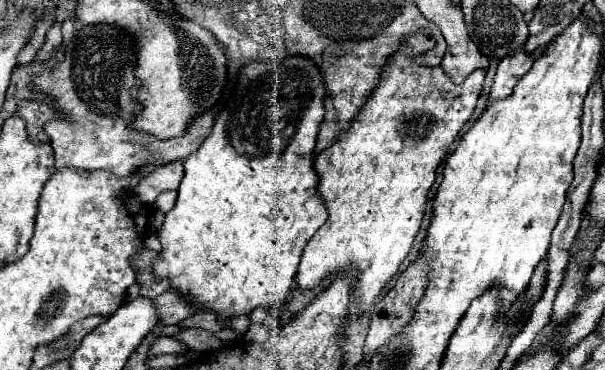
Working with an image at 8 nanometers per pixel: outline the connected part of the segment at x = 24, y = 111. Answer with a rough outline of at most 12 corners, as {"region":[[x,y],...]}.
{"region":[[21,102],[17,114],[27,122],[33,142],[49,142],[43,124],[55,114],[49,104]]}

